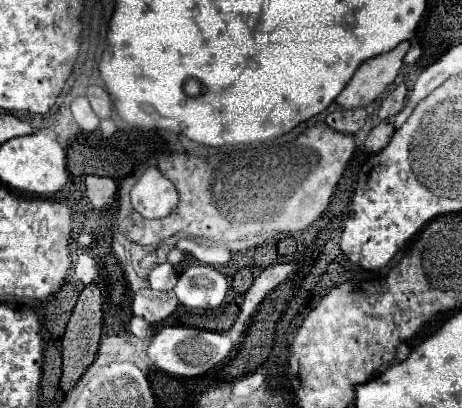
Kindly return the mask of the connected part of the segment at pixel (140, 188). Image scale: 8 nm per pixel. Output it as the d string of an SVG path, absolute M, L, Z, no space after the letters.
M148 168L130 192L132 208L146 220L168 216L178 202L176 188L160 174L158 168Z

